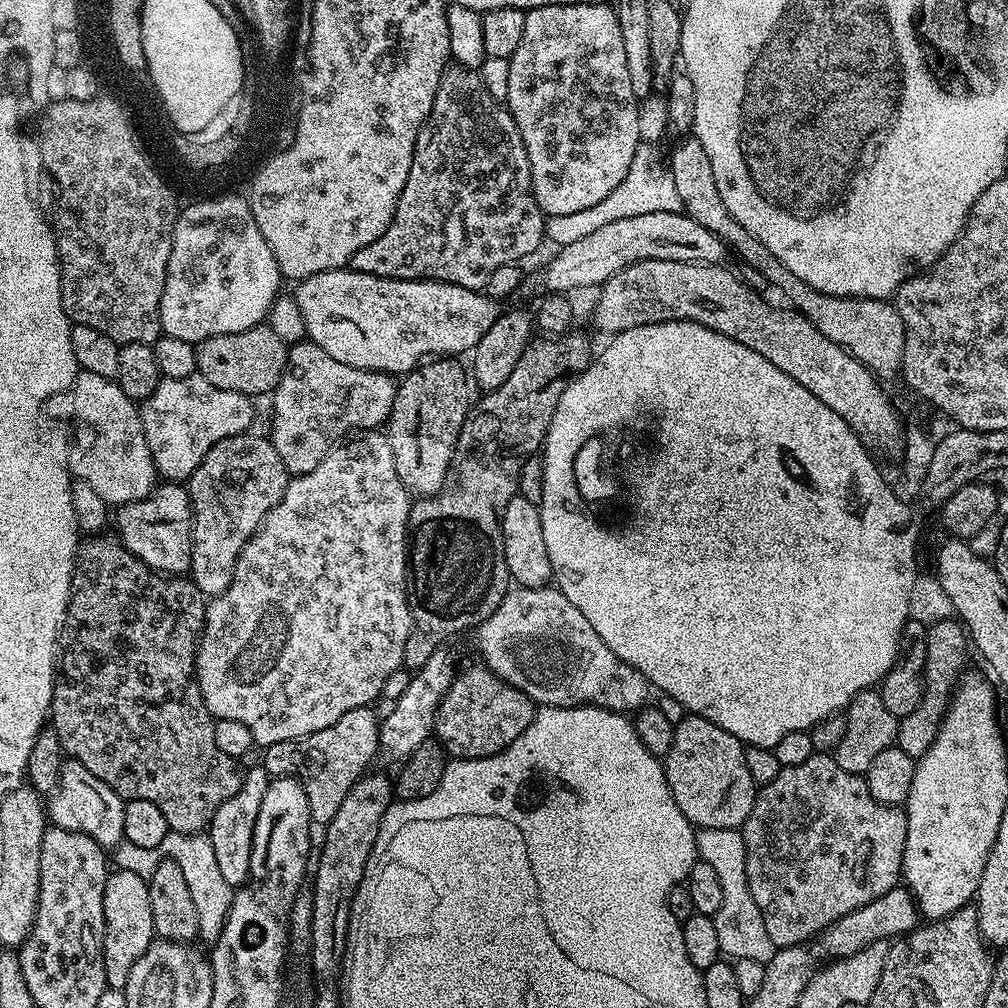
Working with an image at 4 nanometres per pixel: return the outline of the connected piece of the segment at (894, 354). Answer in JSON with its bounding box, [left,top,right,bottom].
[666,138,904,382]

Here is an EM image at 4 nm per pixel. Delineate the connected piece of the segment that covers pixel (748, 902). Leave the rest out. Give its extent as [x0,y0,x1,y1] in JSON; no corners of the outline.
[696,828,778,964]

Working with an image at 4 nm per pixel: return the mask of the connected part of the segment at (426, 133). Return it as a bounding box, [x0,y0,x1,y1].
[351,63,545,289]

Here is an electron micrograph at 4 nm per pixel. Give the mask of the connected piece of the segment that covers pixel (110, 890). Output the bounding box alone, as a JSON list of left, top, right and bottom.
[104,870,156,989]

